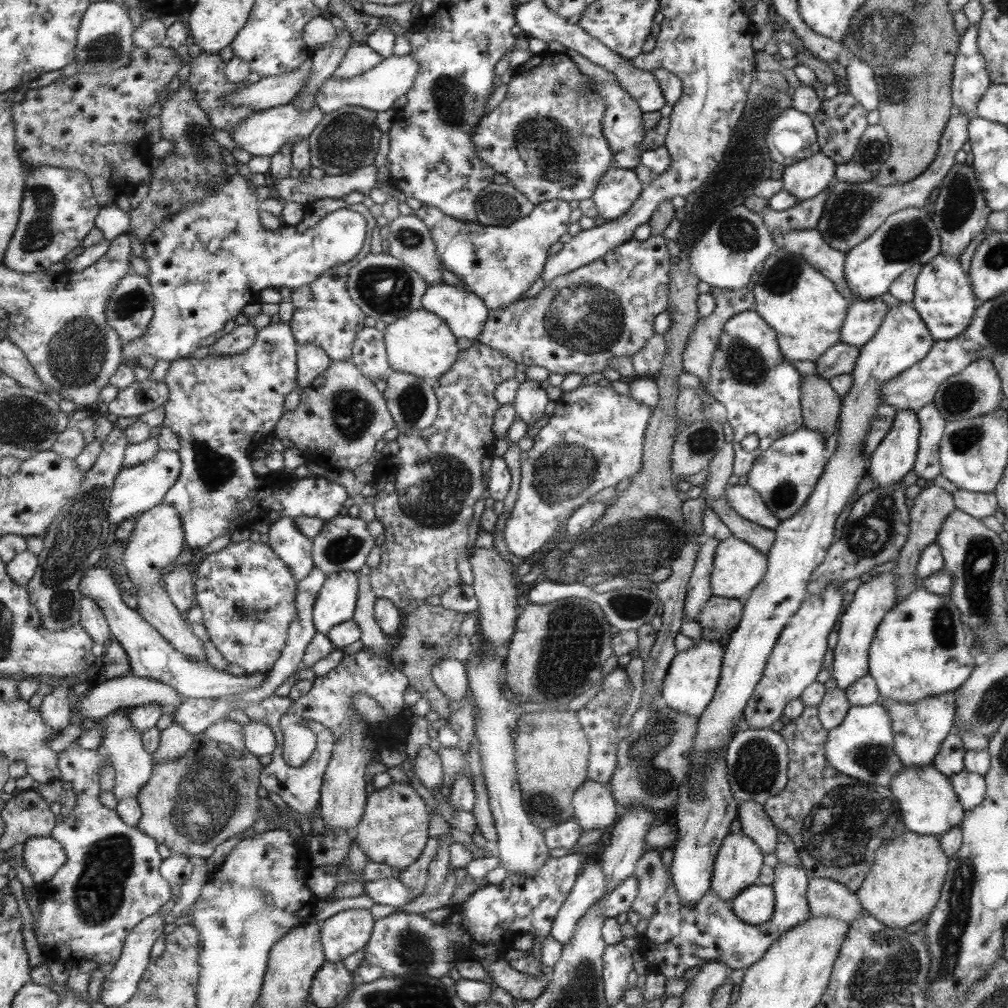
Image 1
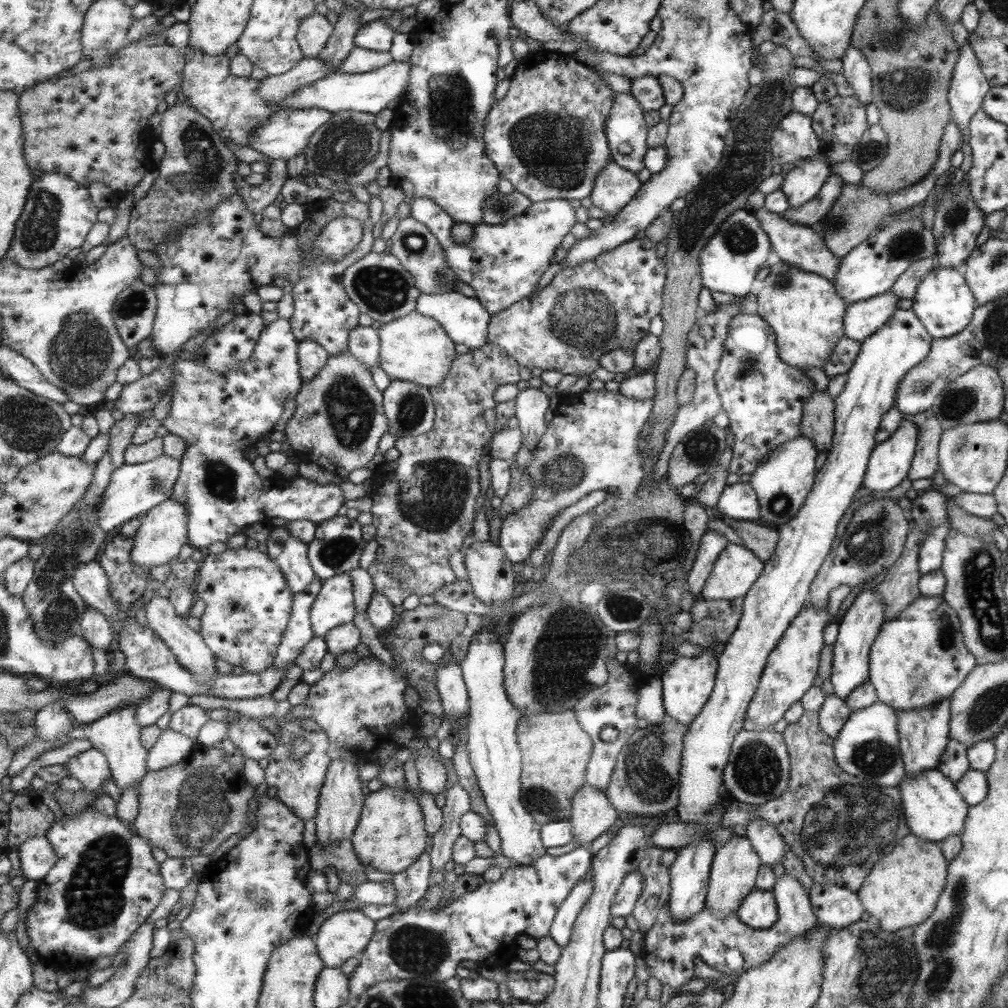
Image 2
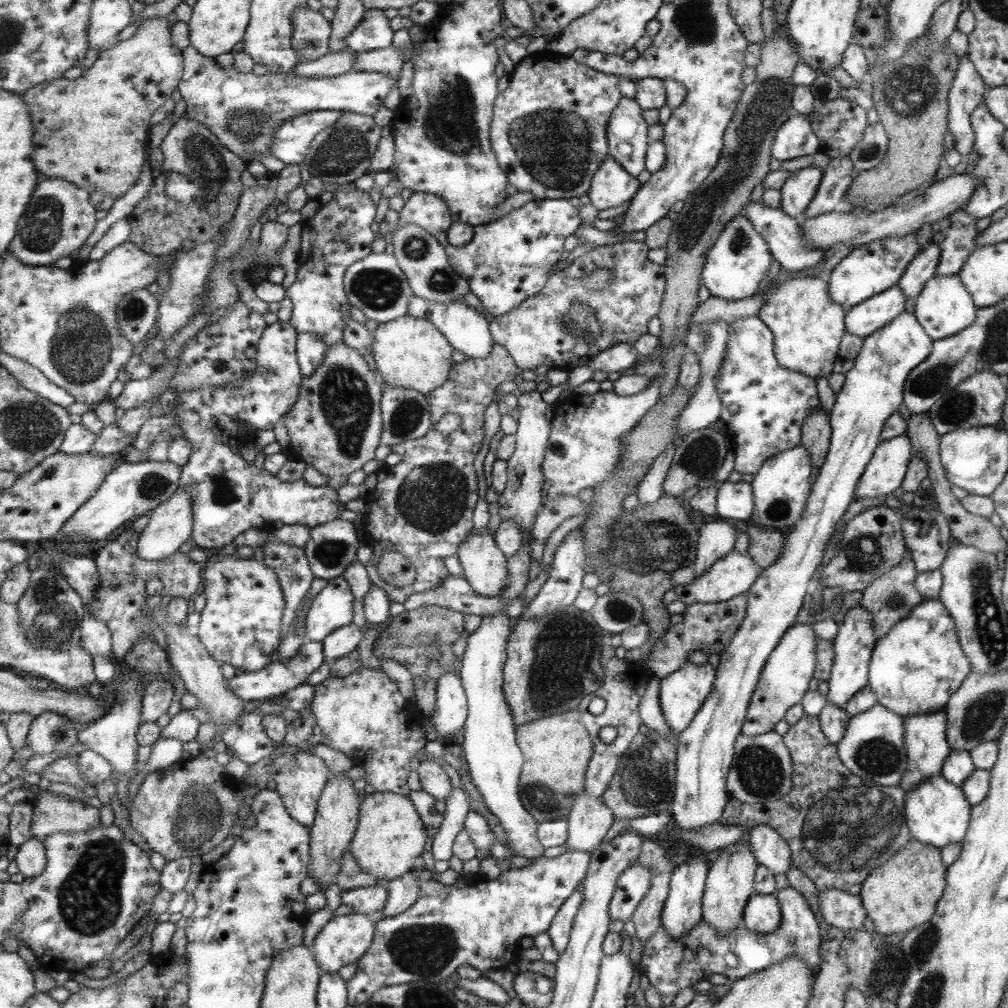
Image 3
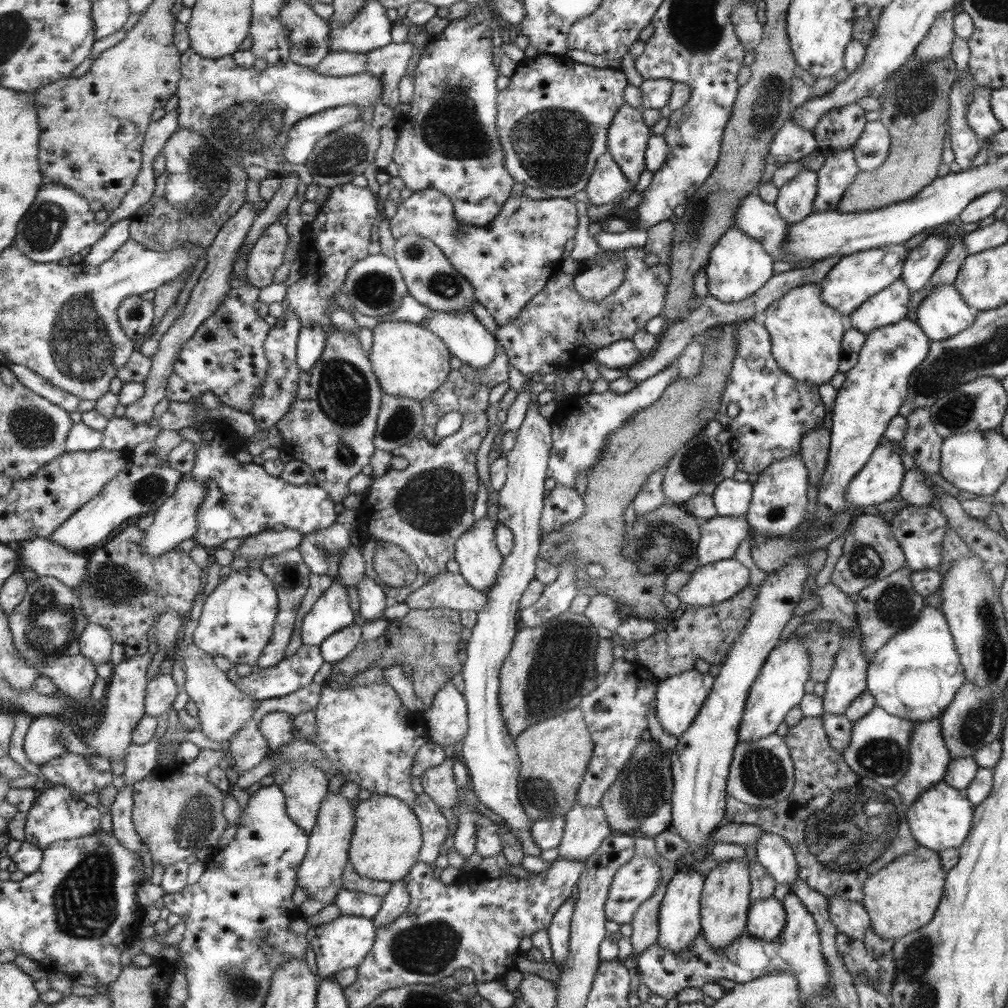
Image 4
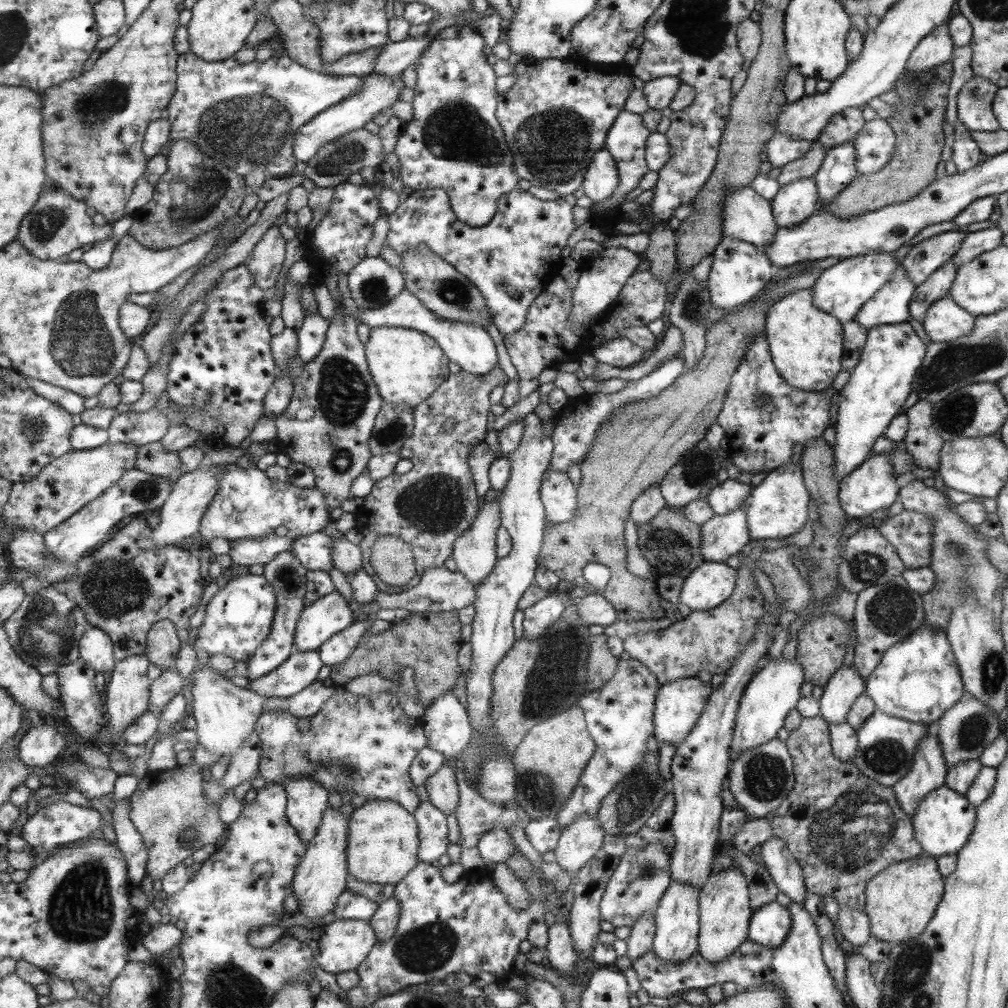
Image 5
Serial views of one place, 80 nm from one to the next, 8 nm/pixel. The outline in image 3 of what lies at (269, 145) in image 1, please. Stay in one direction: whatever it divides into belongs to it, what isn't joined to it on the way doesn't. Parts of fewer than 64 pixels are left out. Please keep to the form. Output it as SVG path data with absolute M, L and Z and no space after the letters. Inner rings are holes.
M322 110L296 115L283 123L273 141L272 155L287 164L304 166L317 135L343 118L346 111Z

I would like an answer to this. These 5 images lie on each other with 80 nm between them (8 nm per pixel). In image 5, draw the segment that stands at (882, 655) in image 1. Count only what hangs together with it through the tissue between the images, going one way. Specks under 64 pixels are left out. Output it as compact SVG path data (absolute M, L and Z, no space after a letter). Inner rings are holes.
M923 624L884 650L882 659L864 681L864 693L883 714L933 726L963 693L962 680L947 634Z

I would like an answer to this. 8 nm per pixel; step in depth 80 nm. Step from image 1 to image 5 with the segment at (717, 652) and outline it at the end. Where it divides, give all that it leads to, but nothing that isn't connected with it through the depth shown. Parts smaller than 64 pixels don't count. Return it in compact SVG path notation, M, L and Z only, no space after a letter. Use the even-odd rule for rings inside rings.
M695 676L660 685L656 694L655 710L652 714L652 726L654 727L652 735L658 744L677 745L692 732L692 728L696 725L708 702L709 692L711 692L709 685L710 683L699 681Z

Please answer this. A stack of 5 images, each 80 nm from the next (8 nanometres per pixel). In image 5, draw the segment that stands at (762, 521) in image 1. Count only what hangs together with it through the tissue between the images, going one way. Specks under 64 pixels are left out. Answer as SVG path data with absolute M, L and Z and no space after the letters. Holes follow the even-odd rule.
M731 479L725 481L715 486L707 496L707 505L713 510L713 515L724 516L747 504L750 486L741 486Z

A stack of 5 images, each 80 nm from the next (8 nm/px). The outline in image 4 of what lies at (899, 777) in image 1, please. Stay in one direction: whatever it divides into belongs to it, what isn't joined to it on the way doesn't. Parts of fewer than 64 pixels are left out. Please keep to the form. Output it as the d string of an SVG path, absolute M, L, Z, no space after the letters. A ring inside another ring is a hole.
M941 781L922 792L918 800L907 808L907 821L918 844L938 854L949 848L959 849L964 844L972 826L974 809L964 792Z

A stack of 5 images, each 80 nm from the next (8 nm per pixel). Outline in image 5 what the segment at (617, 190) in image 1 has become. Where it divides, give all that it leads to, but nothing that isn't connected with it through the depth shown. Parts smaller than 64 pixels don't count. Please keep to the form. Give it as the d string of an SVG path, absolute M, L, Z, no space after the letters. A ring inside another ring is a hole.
M598 150L589 165L582 189L593 202L607 200L616 186L619 185L619 175L616 161L608 150Z

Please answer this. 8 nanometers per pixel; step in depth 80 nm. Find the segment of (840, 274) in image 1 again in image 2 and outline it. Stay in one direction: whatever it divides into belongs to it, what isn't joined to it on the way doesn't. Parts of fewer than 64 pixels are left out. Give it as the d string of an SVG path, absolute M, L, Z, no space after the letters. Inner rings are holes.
M764 208L751 213L760 222L761 230L768 235L772 250L781 262L825 279L832 280L835 278L837 265L840 264L841 260L835 258L831 251L828 250L819 232L801 223L788 221L782 214L777 214Z

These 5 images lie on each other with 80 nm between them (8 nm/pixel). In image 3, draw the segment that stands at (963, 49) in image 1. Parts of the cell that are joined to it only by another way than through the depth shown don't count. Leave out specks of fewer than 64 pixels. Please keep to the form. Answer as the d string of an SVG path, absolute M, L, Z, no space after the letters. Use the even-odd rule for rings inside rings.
M967 54L956 69L956 77L949 89L949 133L953 137L953 146L960 156L967 156L974 150L974 135L970 126L971 111L981 102L987 88L973 66Z

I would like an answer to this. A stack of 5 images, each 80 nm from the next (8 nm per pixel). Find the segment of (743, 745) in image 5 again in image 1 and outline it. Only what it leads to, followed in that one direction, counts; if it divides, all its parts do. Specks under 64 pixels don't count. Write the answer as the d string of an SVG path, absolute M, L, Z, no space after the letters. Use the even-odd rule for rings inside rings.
M832 582L821 594L809 594L791 621L785 625L776 645L769 653L763 676L755 686L751 700L745 705L744 727L769 729L771 724L782 716L785 705L794 698L800 698L800 694L815 682L815 676L822 669L824 654L827 652L825 638L839 616L841 593L836 590L842 583Z

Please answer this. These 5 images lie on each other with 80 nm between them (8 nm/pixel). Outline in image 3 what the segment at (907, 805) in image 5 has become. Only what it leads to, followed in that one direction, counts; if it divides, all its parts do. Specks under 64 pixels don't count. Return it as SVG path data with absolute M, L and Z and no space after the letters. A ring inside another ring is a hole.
M943 709L935 713L904 717L904 750L907 768L899 779L898 787L905 792L915 790L922 782L940 774L945 757L951 753L946 738L947 717Z

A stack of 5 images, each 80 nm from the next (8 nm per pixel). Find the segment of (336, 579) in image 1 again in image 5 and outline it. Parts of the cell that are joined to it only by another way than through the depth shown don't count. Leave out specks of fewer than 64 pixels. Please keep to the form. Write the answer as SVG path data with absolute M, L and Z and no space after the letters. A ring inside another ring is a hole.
M338 591L306 606L296 630L298 652L319 651L330 638L351 627L355 609Z

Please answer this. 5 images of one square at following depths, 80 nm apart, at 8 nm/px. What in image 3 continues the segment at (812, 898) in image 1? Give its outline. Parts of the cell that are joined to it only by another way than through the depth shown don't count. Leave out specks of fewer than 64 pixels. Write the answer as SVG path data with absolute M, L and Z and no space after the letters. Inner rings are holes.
M831 888L818 891L820 913L830 927L841 930L859 930L866 912L858 895Z

